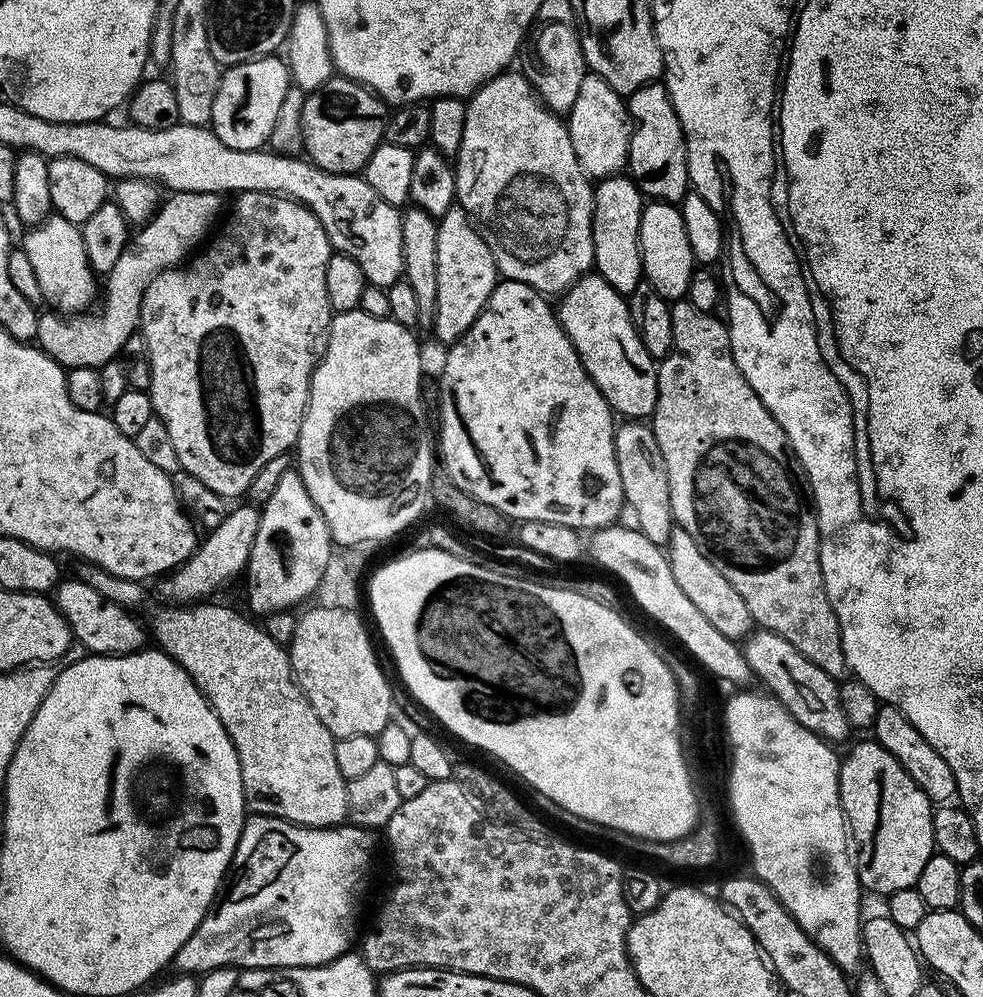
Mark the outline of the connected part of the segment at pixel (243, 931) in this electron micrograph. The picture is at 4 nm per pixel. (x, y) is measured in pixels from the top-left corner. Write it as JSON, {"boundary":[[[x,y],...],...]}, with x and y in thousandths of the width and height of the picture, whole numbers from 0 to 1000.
{"boundary":[[[256,816],[248,823],[248,831],[244,838],[244,844],[240,850],[240,856],[236,862],[234,872],[235,885],[229,886],[222,896],[222,902],[213,911],[205,925],[193,937],[193,941],[181,953],[176,961],[174,970],[183,977],[207,977],[234,969],[235,971],[297,971],[297,970],[323,970],[326,967],[335,967],[345,959],[351,958],[354,951],[354,931],[362,927],[362,914],[366,911],[366,902],[370,899],[370,890],[374,887],[374,870],[378,867],[378,839],[373,829],[357,830],[357,825],[351,824],[341,830],[308,830],[305,826],[297,826],[282,818],[266,818]]]}

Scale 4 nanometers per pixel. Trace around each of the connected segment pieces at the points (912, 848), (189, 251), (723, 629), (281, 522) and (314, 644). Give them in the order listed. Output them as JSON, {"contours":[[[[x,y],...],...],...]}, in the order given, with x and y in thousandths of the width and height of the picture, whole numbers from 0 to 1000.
{"contours":[[[[884,744],[884,746],[868,745],[871,762],[881,764],[893,764],[893,770],[899,770],[901,778],[901,798],[897,812],[891,814],[891,832],[865,832],[865,835],[885,835],[887,849],[885,853],[891,853],[891,861],[885,861],[883,865],[871,865],[871,876],[875,882],[876,892],[887,895],[896,895],[896,900],[902,901],[906,895],[931,891],[942,865],[950,857],[952,846],[950,845],[950,828],[948,816],[949,803],[933,788],[922,776],[922,772],[913,764],[896,746]]],[[[175,193],[174,196],[159,210],[154,221],[145,226],[142,234],[135,236],[129,242],[126,250],[116,263],[116,267],[108,274],[107,283],[104,285],[104,300],[97,311],[86,312],[84,315],[73,315],[66,319],[56,312],[49,311],[37,322],[36,344],[51,359],[59,362],[62,369],[72,371],[75,369],[103,370],[106,365],[117,362],[125,351],[126,344],[140,333],[142,323],[142,305],[146,302],[146,292],[151,285],[158,279],[159,274],[168,269],[178,269],[190,262],[209,244],[210,238],[217,232],[224,213],[225,198],[218,193]]],[[[685,529],[683,544],[680,547],[680,559],[686,581],[690,584],[692,592],[698,596],[701,602],[704,602],[710,612],[718,618],[718,622],[730,634],[743,642],[751,644],[758,641],[766,633],[767,623],[755,598],[723,566],[715,549],[696,530]]],[[[302,470],[289,473],[274,502],[266,509],[262,534],[252,561],[252,608],[257,617],[298,611],[322,593],[334,562],[340,557],[340,543],[331,521],[319,508]]],[[[322,608],[316,610],[310,618],[304,619],[298,642],[291,647],[301,685],[309,693],[309,699],[313,701],[315,708],[319,708],[323,720],[328,720],[328,728],[332,728],[332,732],[336,732],[336,736],[343,742],[362,737],[385,739],[401,716],[397,712],[397,702],[392,694],[391,674],[383,663],[383,654],[378,651],[378,642],[374,639],[369,624],[366,623],[366,614]]]]}

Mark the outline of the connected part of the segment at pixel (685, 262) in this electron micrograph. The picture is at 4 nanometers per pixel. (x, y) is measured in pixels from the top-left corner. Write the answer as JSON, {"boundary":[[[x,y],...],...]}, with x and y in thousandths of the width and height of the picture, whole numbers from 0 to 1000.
{"boundary":[[[674,203],[656,204],[655,212],[651,215],[651,258],[655,268],[654,280],[672,299],[679,303],[687,303],[699,298],[702,279],[706,272],[706,262],[702,251],[702,243],[698,239],[698,227],[694,223],[694,215],[689,206]]]}

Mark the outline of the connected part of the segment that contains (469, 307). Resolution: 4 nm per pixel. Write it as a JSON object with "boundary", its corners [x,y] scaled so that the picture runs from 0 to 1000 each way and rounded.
{"boundary":[[[458,211],[447,218],[444,226],[444,312],[442,314],[443,340],[463,343],[484,322],[498,295],[505,290],[505,257],[479,225],[477,214]]]}

